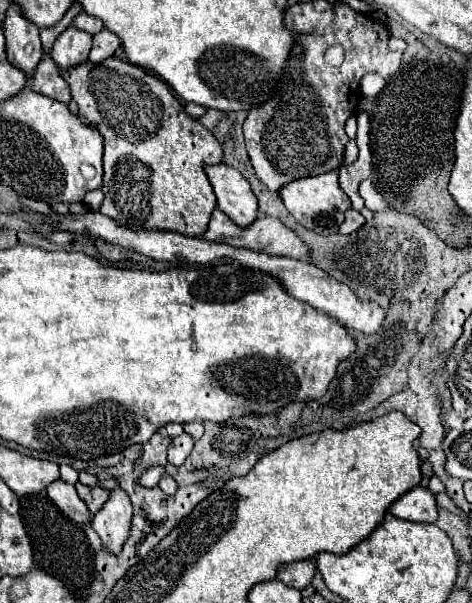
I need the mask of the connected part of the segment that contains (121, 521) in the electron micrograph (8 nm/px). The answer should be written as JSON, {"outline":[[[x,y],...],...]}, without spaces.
{"outline":[[[121,488],[111,490],[105,506],[93,516],[91,526],[111,554],[119,554],[119,550],[123,548],[123,542],[127,540],[127,534],[131,530],[131,516],[133,510],[129,496]]]}

